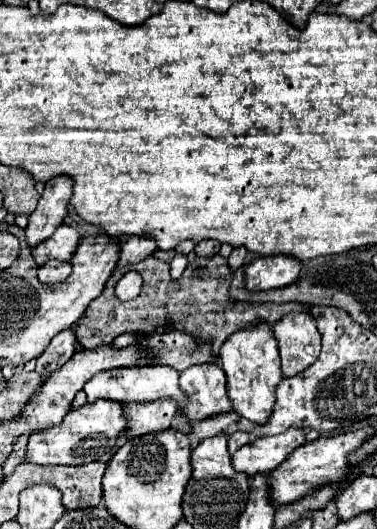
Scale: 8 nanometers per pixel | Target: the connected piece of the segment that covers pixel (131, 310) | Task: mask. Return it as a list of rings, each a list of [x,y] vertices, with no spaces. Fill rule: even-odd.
[[[220,253],[212,257],[196,257],[196,267],[204,267],[206,273],[202,279],[194,277],[194,267],[188,263],[180,279],[170,277],[170,267],[164,261],[154,259],[152,255],[146,257],[140,263],[128,263],[126,267],[116,267],[112,277],[108,279],[104,291],[100,297],[96,297],[88,305],[88,319],[84,319],[76,327],[78,343],[84,349],[102,347],[106,343],[112,343],[114,337],[122,333],[134,333],[134,335],[162,335],[166,331],[188,331],[188,335],[202,335],[202,339],[210,339],[214,355],[218,355],[220,345],[226,341],[226,337],[232,331],[238,331],[246,325],[254,325],[258,321],[276,323],[290,311],[306,311],[300,303],[240,303],[230,299],[230,283],[232,283],[232,269],[228,267],[228,259]],[[130,269],[136,269],[142,279],[142,293],[134,301],[118,301],[114,295],[116,281]]]

